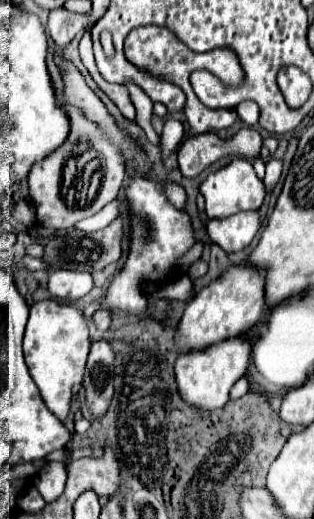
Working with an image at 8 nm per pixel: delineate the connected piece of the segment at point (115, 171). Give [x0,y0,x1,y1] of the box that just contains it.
[29,103,125,229]

